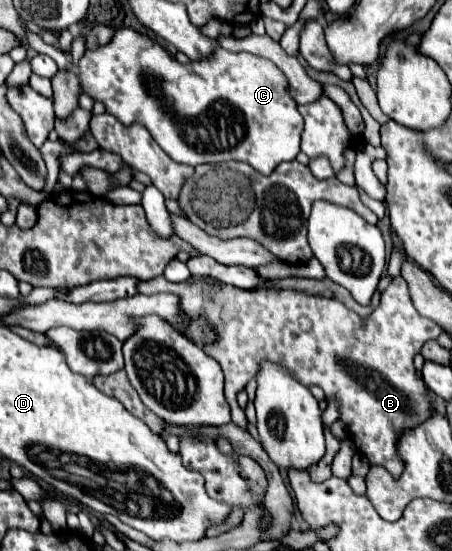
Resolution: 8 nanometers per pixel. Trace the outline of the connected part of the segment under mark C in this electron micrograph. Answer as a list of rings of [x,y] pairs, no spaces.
[[[133,28],[115,32],[109,44],[99,48],[85,48],[77,64],[81,90],[105,104],[105,112],[117,116],[125,126],[145,126],[155,142],[179,164],[199,166],[227,160],[247,162],[261,174],[271,174],[277,164],[295,160],[299,154],[303,116],[297,112],[295,100],[287,94],[287,80],[273,62],[247,52],[229,52],[219,46],[211,58],[203,62],[179,64],[159,42]]]

